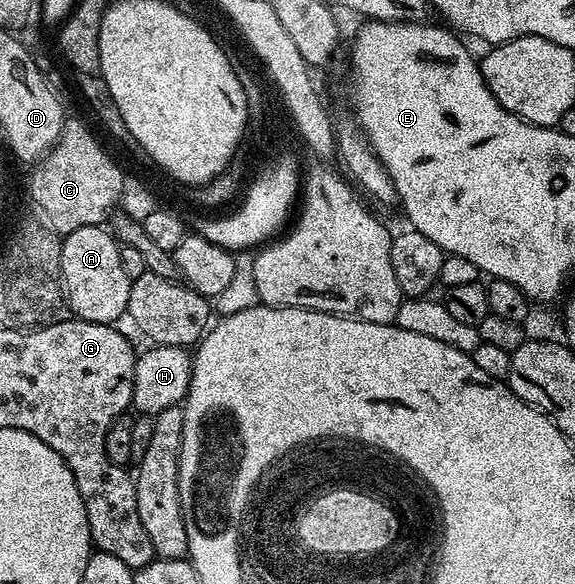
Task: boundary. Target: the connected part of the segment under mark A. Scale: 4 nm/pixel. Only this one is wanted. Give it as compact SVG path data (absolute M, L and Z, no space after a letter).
M105 225L101 226L85 226L84 228L76 228L76 232L65 235L62 238L62 289L65 290L65 300L68 303L68 310L75 318L83 318L86 322L95 322L96 324L104 324L105 326L117 323L117 318L120 319L125 315L128 308L128 292L130 291L131 278L128 276L128 272L124 272L124 264L120 264L120 252L118 251L120 242L117 237L114 238L106 231Z

